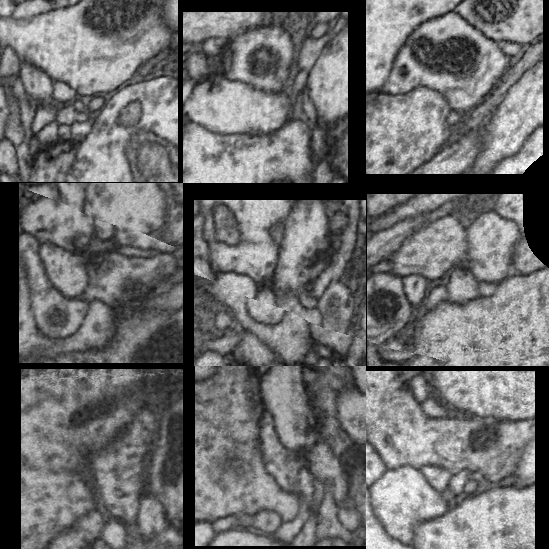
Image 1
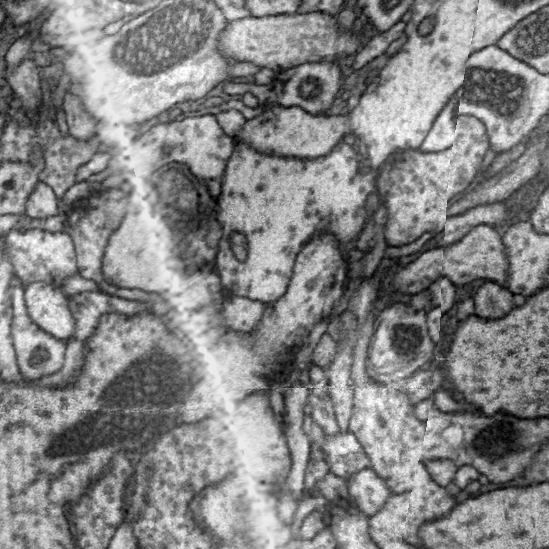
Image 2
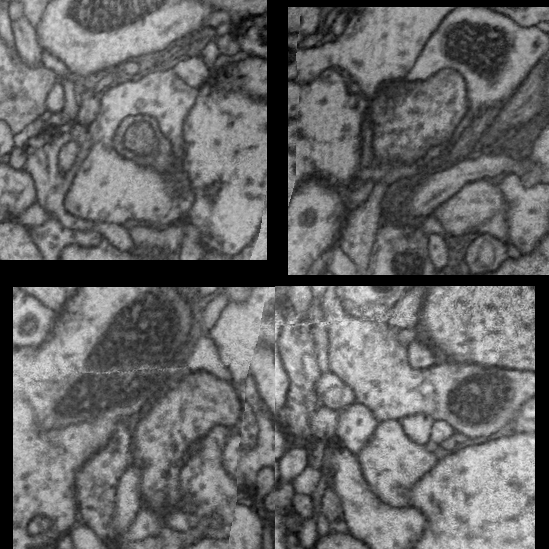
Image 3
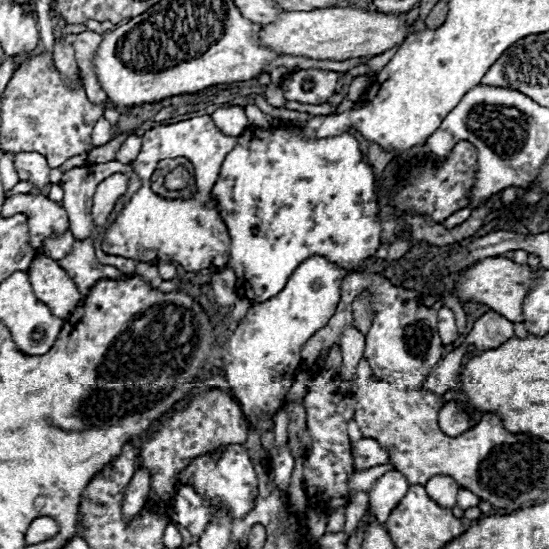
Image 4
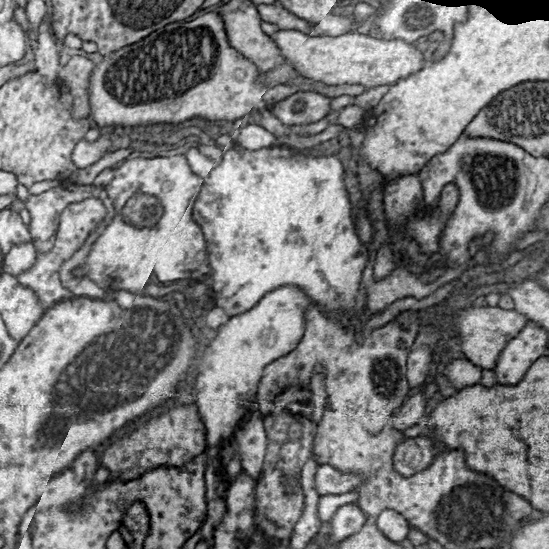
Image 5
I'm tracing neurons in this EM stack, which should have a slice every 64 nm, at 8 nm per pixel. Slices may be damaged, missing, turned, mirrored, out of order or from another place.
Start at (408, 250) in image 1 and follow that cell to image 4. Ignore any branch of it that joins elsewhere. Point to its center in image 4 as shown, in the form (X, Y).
(501, 284)

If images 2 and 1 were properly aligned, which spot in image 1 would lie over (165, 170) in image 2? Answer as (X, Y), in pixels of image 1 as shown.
(132, 135)

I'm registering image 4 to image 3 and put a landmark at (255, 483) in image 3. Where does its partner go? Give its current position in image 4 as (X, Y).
(250, 538)

